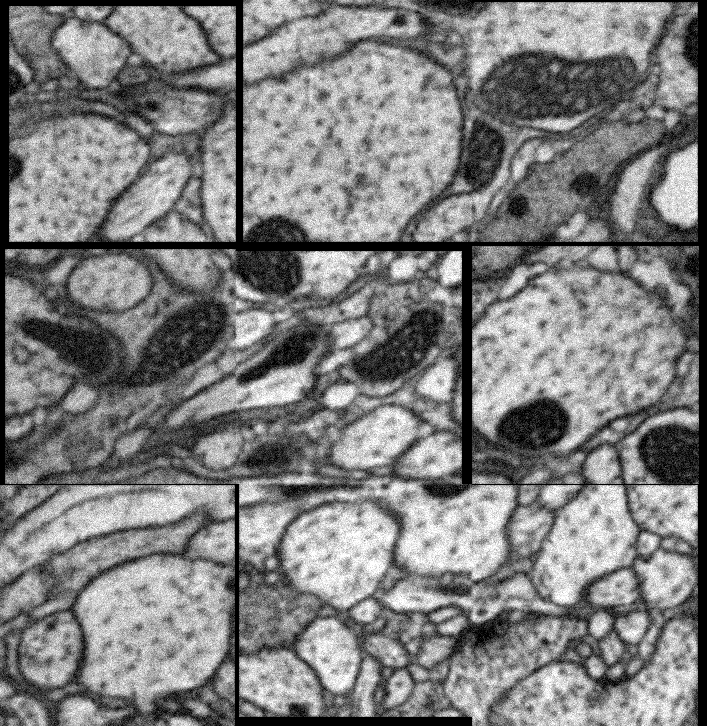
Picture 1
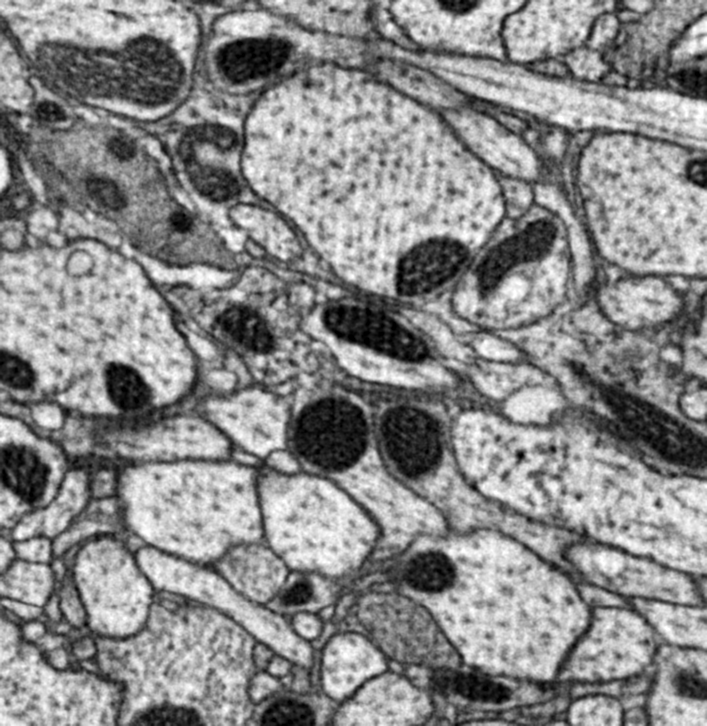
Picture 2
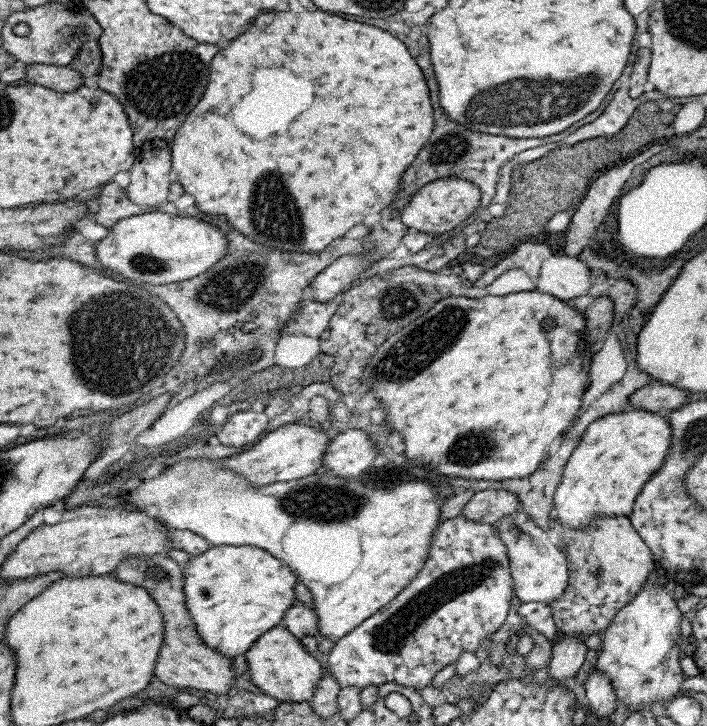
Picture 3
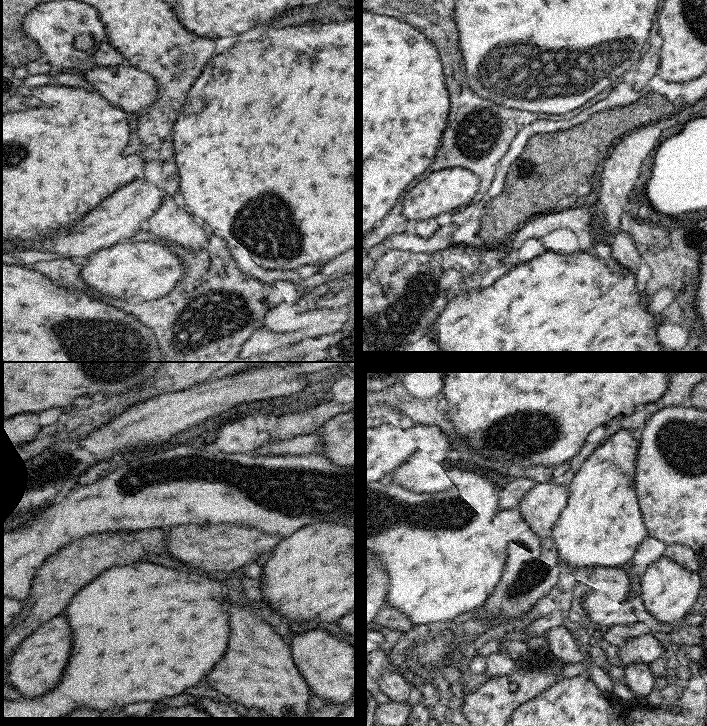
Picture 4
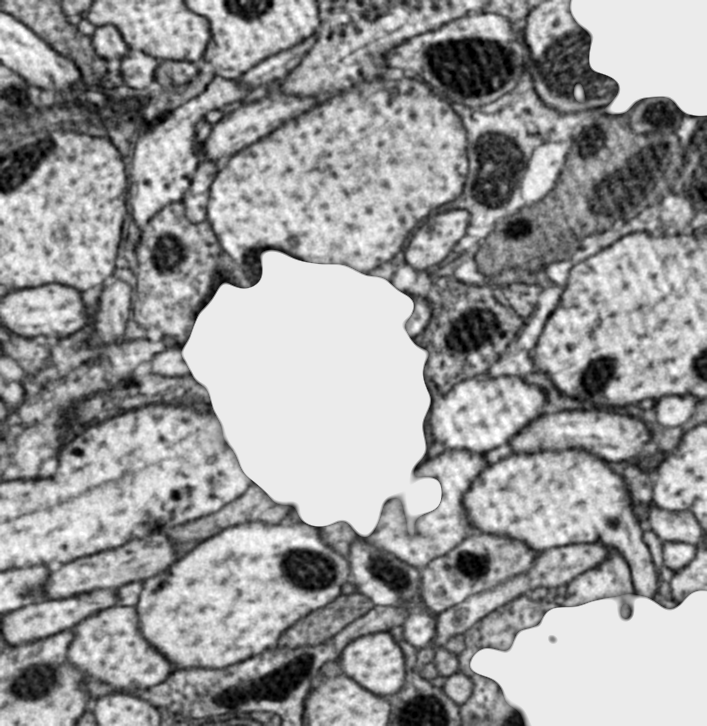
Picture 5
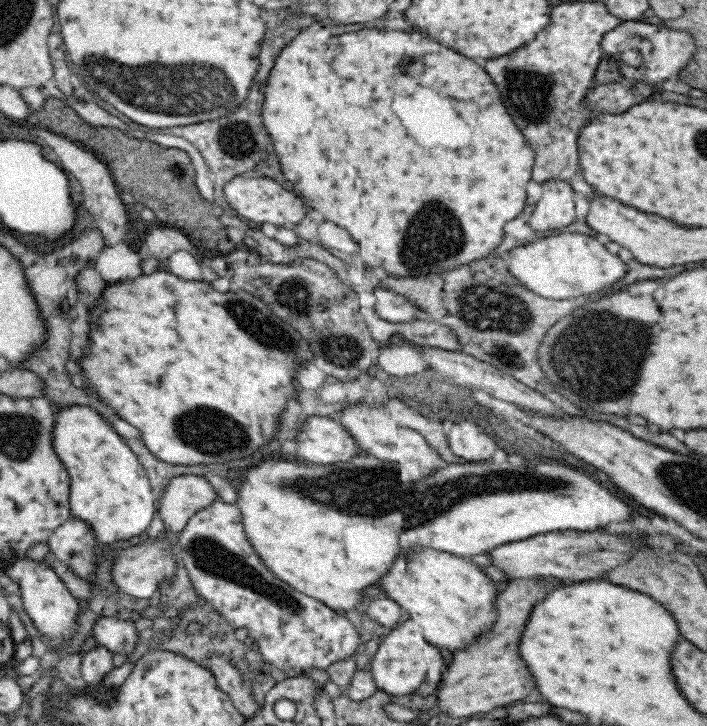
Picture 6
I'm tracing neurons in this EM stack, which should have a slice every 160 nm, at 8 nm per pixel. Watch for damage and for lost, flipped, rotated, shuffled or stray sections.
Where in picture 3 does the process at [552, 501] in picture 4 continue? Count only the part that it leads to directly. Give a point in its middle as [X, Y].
[487, 506]

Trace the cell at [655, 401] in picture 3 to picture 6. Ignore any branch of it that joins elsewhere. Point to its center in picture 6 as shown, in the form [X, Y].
[21, 385]

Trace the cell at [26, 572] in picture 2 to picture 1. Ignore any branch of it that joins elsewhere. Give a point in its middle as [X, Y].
[618, 589]

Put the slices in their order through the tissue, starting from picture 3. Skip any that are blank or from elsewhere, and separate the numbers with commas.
3, 6, 4, 1, 2, 5

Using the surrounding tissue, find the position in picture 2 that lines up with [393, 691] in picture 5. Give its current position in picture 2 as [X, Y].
[313, 691]

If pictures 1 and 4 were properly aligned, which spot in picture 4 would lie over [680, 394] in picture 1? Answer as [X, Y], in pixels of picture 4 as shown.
[692, 391]

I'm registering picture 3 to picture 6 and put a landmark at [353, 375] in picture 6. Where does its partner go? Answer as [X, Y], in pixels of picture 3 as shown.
[352, 385]

